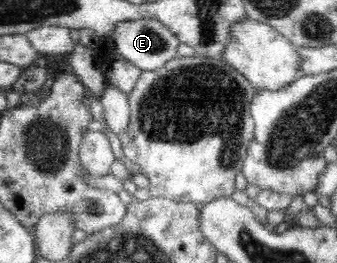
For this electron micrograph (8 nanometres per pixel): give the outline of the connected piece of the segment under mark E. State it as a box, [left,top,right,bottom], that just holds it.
[111,20,178,71]

